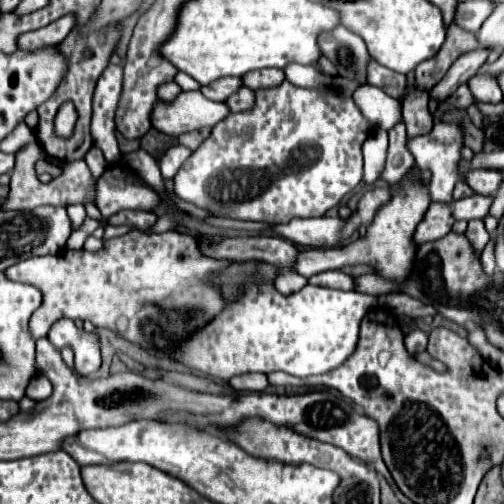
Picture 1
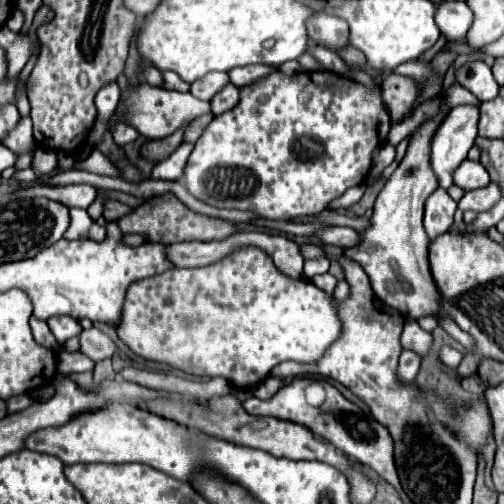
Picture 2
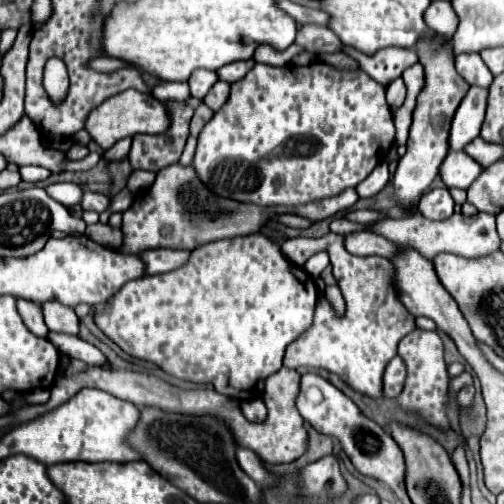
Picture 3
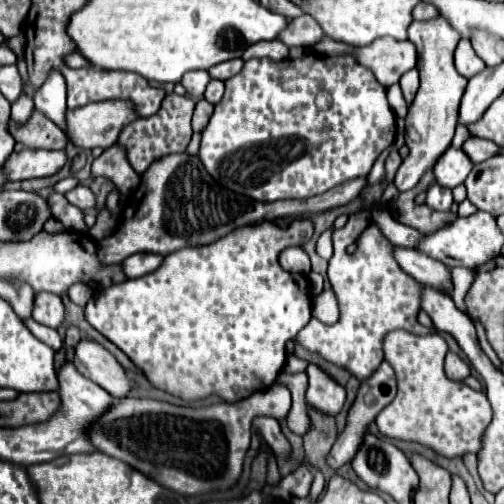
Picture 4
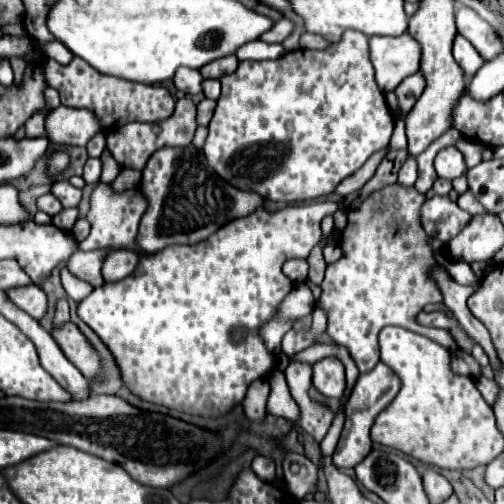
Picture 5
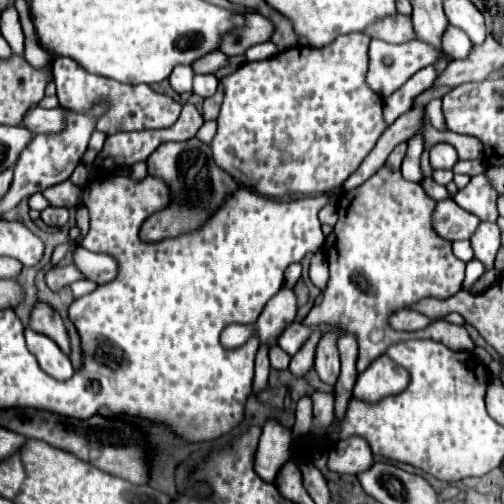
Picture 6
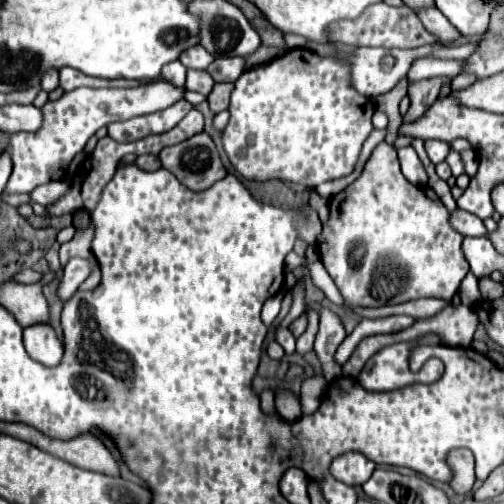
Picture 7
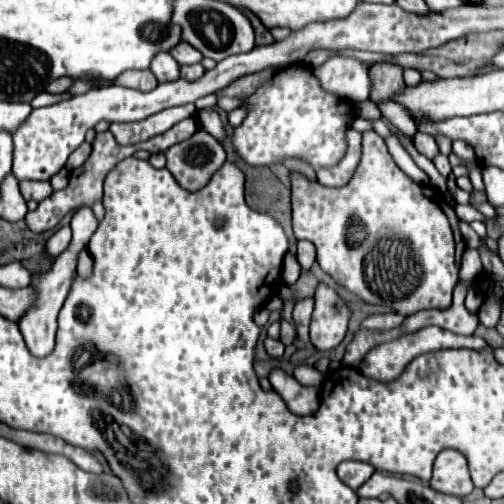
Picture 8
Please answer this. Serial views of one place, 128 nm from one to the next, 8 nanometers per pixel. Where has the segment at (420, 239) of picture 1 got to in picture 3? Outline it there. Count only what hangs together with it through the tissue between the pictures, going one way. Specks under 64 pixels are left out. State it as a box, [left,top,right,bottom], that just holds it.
[418,188,454,220]

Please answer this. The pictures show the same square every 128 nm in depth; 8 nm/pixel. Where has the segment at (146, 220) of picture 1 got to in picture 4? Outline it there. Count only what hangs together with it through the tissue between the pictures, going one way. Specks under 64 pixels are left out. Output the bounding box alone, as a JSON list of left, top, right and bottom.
[64,186,94,210]

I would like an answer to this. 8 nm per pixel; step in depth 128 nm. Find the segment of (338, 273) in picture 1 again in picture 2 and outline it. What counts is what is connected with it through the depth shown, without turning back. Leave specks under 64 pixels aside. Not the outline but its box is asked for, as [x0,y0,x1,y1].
[312,274,336,294]

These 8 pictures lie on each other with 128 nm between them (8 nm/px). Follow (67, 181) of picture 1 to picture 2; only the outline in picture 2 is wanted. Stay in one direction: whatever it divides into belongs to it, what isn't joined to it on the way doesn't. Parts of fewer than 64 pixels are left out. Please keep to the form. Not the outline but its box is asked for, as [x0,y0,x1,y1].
[2,116,34,170]

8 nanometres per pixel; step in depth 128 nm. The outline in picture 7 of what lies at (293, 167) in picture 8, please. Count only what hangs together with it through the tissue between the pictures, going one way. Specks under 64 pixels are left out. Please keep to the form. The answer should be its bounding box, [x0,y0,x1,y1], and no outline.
[309,189,329,223]

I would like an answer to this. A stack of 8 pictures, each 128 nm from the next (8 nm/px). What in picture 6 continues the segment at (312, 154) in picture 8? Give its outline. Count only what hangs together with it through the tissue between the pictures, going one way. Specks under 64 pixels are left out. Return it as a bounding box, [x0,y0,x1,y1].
[210,32,386,198]

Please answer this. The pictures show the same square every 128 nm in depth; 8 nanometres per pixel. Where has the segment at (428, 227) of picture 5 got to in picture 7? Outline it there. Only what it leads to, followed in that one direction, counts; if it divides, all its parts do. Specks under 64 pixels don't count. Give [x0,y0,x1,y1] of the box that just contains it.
[452,216,488,236]

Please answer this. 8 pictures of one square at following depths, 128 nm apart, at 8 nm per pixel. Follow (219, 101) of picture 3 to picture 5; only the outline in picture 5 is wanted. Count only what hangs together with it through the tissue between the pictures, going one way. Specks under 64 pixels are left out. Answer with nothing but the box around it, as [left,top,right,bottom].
[202,80,220,100]

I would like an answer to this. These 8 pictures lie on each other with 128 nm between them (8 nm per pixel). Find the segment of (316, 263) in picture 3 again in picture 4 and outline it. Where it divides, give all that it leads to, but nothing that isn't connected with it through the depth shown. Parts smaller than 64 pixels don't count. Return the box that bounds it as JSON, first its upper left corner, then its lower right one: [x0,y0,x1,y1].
[316,228,333,260]

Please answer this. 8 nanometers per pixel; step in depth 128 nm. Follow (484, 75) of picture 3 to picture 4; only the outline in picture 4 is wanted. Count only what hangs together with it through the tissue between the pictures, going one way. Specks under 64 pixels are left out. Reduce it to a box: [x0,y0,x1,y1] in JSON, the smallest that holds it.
[454,40,486,78]

